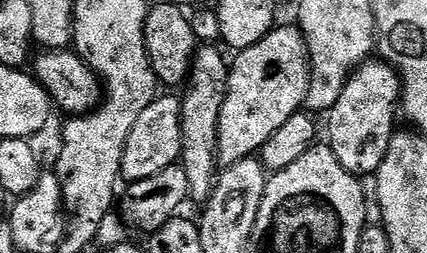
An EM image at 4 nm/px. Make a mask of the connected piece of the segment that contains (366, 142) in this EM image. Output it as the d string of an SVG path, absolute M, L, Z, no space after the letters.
M365 61L353 71L342 89L342 97L338 97L338 105L334 105L334 109L326 115L328 119L327 146L332 148L334 157L338 157L342 169L346 169L351 175L357 177L375 176L376 170L382 165L382 157L386 157L386 149L398 127L396 115L398 119L398 104L402 99L402 84L396 68L389 67L383 61L372 62Z

